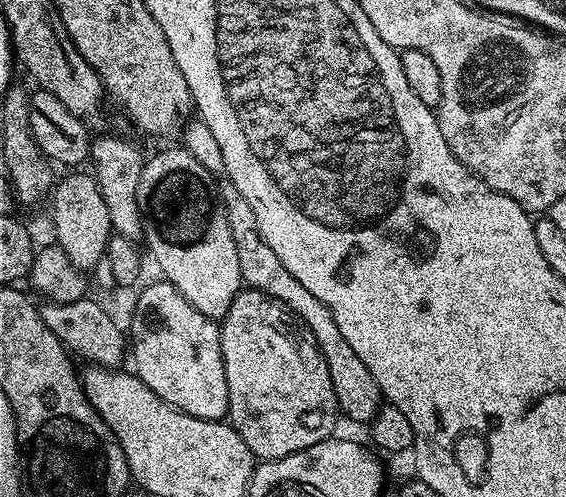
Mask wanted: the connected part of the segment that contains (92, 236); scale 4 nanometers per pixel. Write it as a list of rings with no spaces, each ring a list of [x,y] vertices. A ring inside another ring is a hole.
[[[66,172],[57,179],[52,187],[52,199],[54,198],[54,234],[56,244],[76,264],[76,268],[83,272],[90,272],[94,265],[103,261],[106,246],[112,237],[112,227],[108,220],[108,208],[104,205],[104,196],[100,196],[100,188],[93,173],[78,174],[82,172]]]

